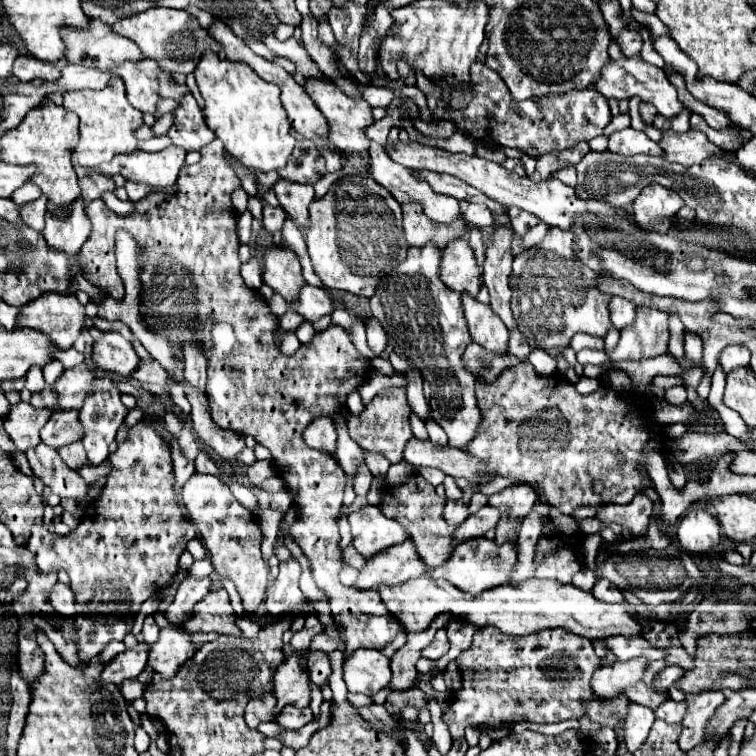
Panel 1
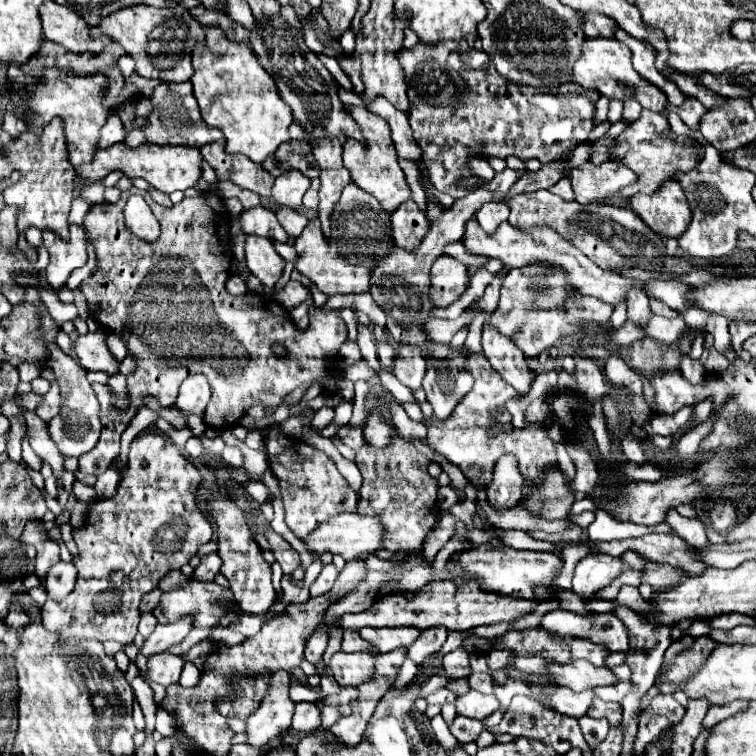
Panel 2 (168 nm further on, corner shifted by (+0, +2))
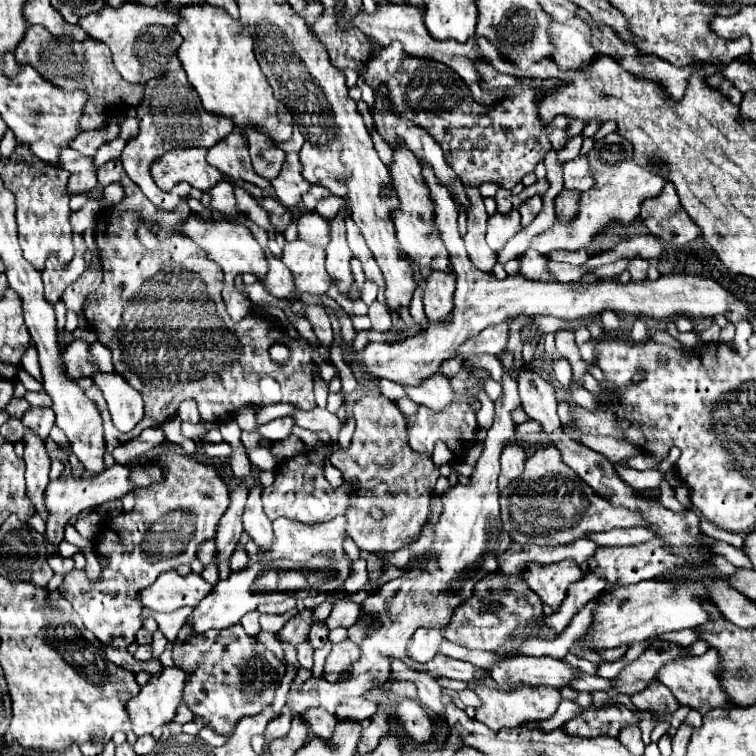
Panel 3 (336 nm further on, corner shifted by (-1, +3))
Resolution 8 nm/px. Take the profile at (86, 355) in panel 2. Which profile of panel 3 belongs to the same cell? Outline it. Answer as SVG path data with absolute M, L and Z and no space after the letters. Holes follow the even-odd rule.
M73 341L67 351L63 351L67 357L67 363L75 365L79 369L81 375L93 375L97 371L97 367L89 361L89 343L85 341Z

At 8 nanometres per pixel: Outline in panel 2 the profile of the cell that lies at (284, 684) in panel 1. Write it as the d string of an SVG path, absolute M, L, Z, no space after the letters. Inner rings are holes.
M278 670L270 678L268 692L256 712L246 720L246 744L264 746L272 738L290 728L294 716L294 702L288 698L290 676L286 670Z

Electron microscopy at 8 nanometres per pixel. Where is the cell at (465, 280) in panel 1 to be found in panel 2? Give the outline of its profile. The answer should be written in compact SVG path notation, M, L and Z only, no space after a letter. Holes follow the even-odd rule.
M440 256L432 264L432 276L430 276L430 302L438 308L450 306L456 302L462 292L468 288L468 268L450 258L450 256Z

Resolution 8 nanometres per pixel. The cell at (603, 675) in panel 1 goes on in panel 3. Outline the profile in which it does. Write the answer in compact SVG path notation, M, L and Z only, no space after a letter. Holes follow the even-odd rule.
M513 657L495 663L487 673L497 683L529 683L529 685L549 685L565 687L575 679L577 669L563 659L555 657Z

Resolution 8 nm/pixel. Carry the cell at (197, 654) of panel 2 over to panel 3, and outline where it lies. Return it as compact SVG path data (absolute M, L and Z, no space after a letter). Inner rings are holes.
M187 625L181 627L173 643L173 661L187 673L183 701L195 715L205 719L214 733L223 736L230 734L231 725L235 725L243 715L255 715L269 705L279 679L285 675L285 665L255 637L249 637L241 625L201 635L193 633Z

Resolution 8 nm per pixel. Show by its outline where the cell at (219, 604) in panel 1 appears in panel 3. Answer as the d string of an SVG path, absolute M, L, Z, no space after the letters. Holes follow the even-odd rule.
M165 571L153 585L143 589L141 603L157 613L171 613L181 607L195 607L213 585L201 579L197 573L179 575L177 571Z

